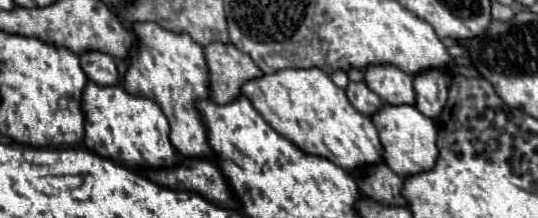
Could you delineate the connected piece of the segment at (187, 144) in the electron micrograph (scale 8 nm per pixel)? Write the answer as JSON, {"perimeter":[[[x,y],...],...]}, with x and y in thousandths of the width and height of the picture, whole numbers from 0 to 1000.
{"perimeter":[[[292,106],[243,115],[258,170],[255,252],[243,271],[243,307],[232,335],[229,408],[243,436],[284,454],[318,573],[318,656],[340,720],[396,720],[396,683],[385,656],[385,592],[362,472],[388,454],[388,317],[377,216],[359,197],[344,151],[318,151]]]}

